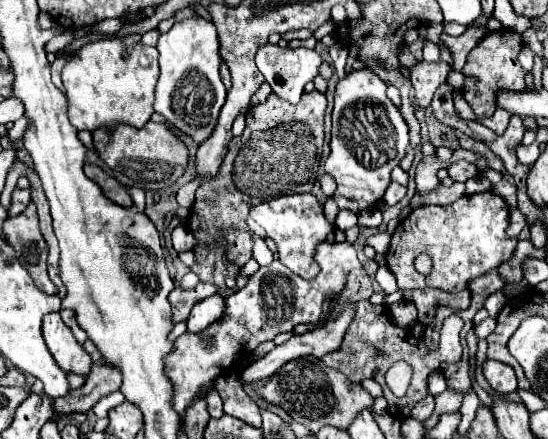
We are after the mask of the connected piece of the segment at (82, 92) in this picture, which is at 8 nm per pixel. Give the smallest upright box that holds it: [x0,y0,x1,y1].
[62,38,158,132]

